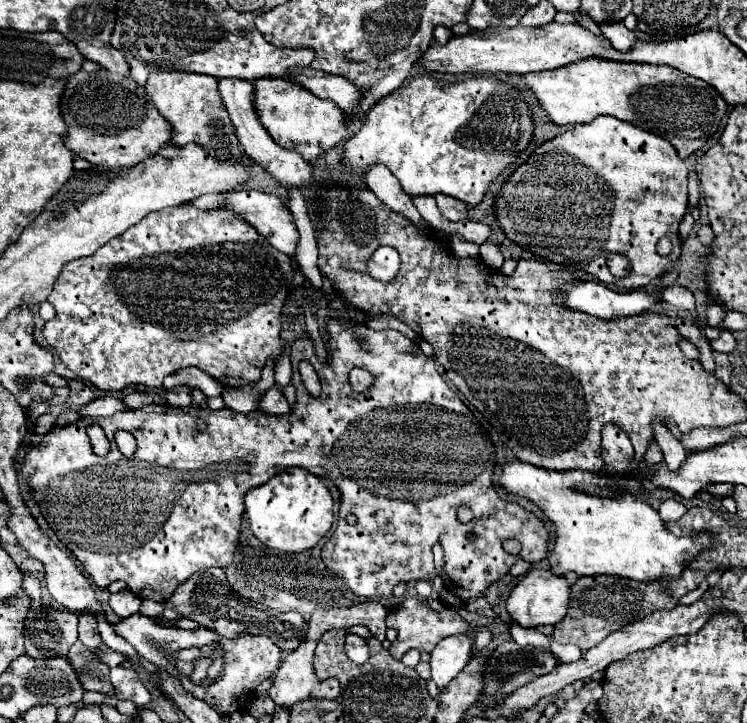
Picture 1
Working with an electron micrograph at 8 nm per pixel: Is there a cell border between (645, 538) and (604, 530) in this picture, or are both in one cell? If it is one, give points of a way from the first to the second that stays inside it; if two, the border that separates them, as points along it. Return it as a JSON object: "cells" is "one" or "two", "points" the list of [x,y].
{"cells":"one","points":[[643,536]]}

